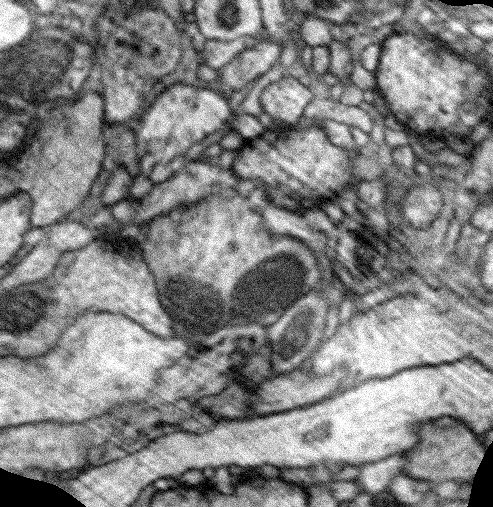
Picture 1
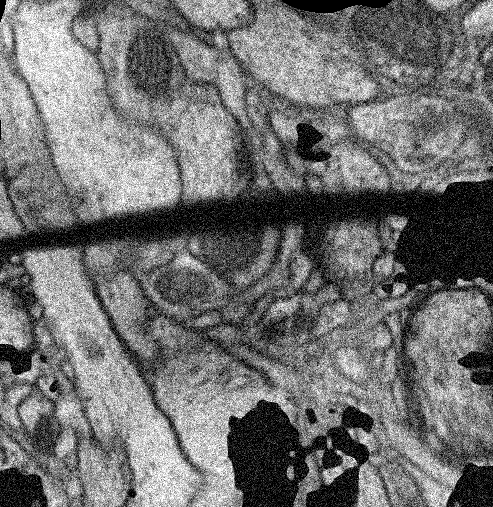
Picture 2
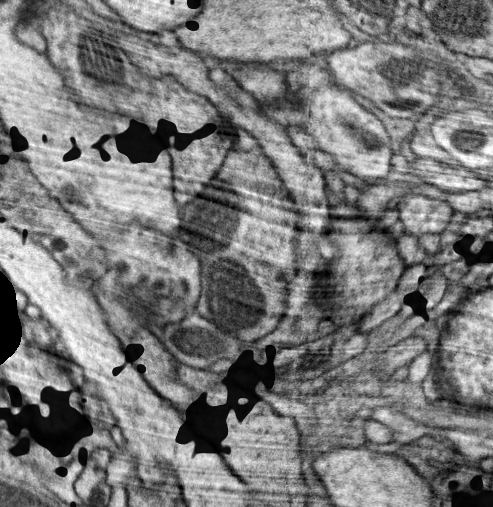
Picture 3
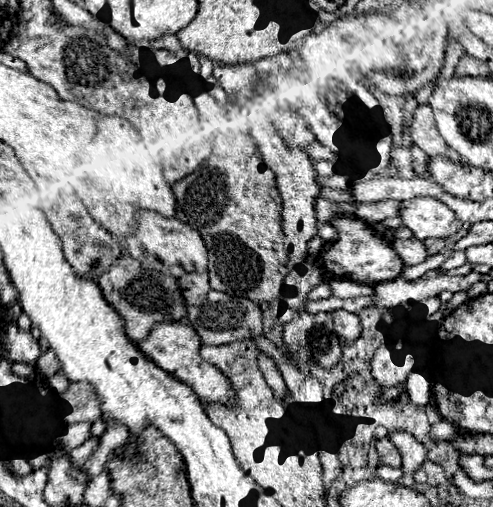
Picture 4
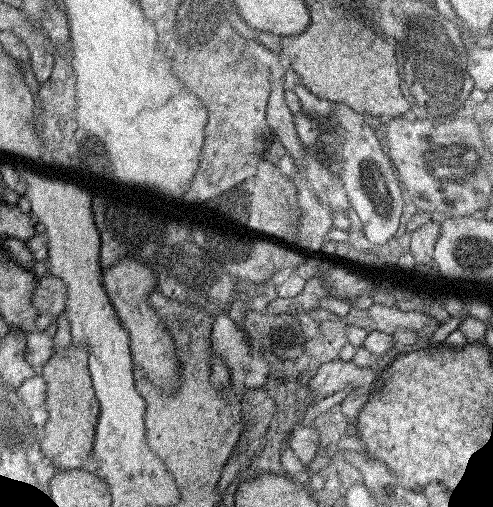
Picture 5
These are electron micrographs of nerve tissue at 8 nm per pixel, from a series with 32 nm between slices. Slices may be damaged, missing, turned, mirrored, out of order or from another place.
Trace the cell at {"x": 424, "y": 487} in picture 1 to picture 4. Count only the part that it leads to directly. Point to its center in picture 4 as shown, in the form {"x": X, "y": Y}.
{"x": 98, "y": 496}

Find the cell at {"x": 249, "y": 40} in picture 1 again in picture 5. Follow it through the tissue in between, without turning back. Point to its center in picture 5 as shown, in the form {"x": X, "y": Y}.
{"x": 422, "y": 243}

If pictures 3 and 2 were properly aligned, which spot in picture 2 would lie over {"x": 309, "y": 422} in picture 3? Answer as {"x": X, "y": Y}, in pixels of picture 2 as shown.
{"x": 307, "y": 397}

